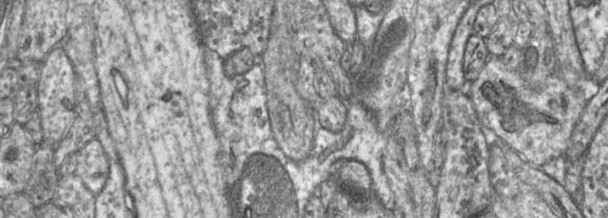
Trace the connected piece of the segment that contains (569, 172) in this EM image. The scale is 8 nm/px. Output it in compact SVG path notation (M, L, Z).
M565 156L554 158L540 169L563 185L571 195L581 188L584 157L568 163Z

